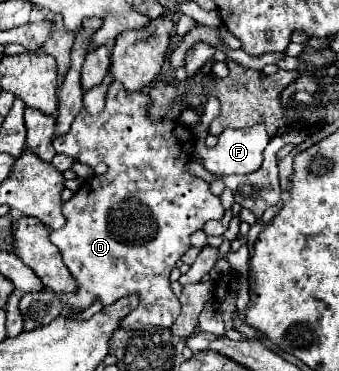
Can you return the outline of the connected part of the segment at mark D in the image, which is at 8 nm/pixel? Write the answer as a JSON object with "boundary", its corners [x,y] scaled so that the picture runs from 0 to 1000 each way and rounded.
{"boundary":[[[333,218],[333,224],[322,229],[322,245],[316,245],[310,294],[304,294],[286,315],[268,315],[268,310],[257,310],[251,299],[239,299],[239,305],[227,310],[227,321],[215,326],[204,358],[156,380],[162,402],[180,402],[180,412],[215,423],[215,429],[233,434],[233,439],[251,439],[251,445],[268,445],[268,450],[280,450],[280,445],[292,445],[292,439],[310,439],[310,445],[316,445],[316,466],[310,466],[310,472],[298,472],[298,477],[286,477],[286,482],[257,482],[257,488],[233,504],[233,515],[227,515],[204,542],[186,547],[186,580],[192,580],[198,601],[192,601],[192,612],[180,612],[180,617],[168,617],[168,623],[150,623],[150,652],[174,668],[192,714],[212,744],[221,747],[221,757],[227,757],[227,784],[221,784],[221,790],[156,790],[156,795],[174,801],[174,811],[186,817],[186,827],[209,827],[209,833],[257,833],[257,827],[268,827],[280,811],[298,811],[304,822],[327,822],[327,817],[339,817],[339,811],[357,806],[357,801],[404,795],[404,801],[410,801],[410,822],[404,822],[381,849],[369,849],[369,854],[357,860],[357,876],[351,876],[357,887],[381,887],[381,892],[404,892],[404,887],[422,887],[422,881],[434,881],[434,876],[504,887],[510,865],[516,865],[516,860],[528,854],[528,844],[534,844],[534,817],[528,817],[528,801],[504,784],[499,736],[516,725],[522,698],[558,671],[558,633],[575,628],[575,623],[587,623],[617,590],[652,590],[652,585],[664,580],[664,563],[658,563],[646,531],[634,531],[634,526],[617,515],[617,493],[599,488],[599,482],[569,477],[569,472],[546,456],[546,439],[563,429],[563,423],[558,423],[558,418],[563,418],[563,396],[569,396],[569,385],[575,385],[575,364],[563,358],[563,348],[552,348],[552,342],[540,342],[540,337],[528,337],[528,332],[510,332],[510,326],[445,326],[445,321],[434,321],[434,278],[440,278],[440,256],[428,256],[428,251],[369,251],[369,245],[363,245],[363,229]]]}

